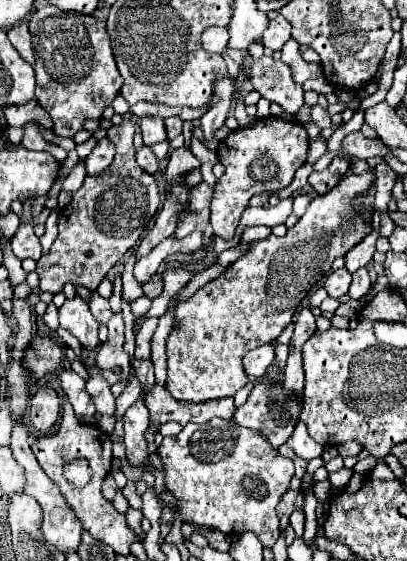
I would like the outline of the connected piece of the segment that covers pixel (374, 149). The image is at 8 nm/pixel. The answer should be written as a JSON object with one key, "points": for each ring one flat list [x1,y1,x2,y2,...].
{"points":[[361,131,349,133,343,139,341,155,355,155,359,159,371,159,371,157,385,157,389,155,389,147,379,137,365,137]]}

